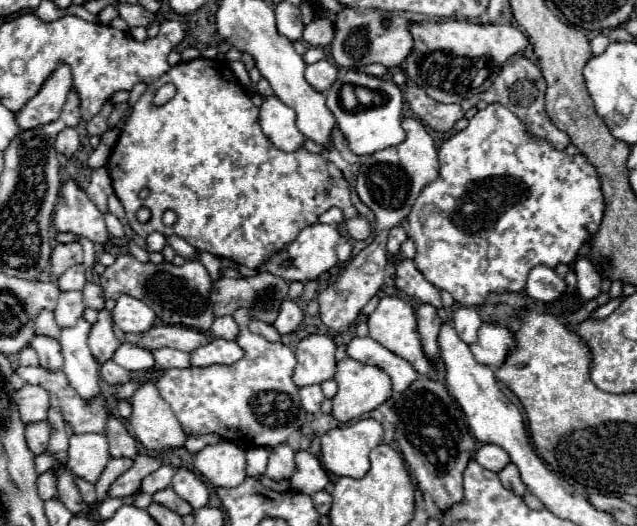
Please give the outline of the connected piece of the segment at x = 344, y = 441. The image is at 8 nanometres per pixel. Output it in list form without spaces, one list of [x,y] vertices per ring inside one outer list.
[[[361,419],[351,425],[343,425],[337,429],[331,429],[321,437],[321,453],[323,453],[323,465],[327,471],[335,473],[337,477],[353,477],[361,479],[369,471],[369,453],[373,447],[377,447],[383,439],[383,427],[375,419]]]

